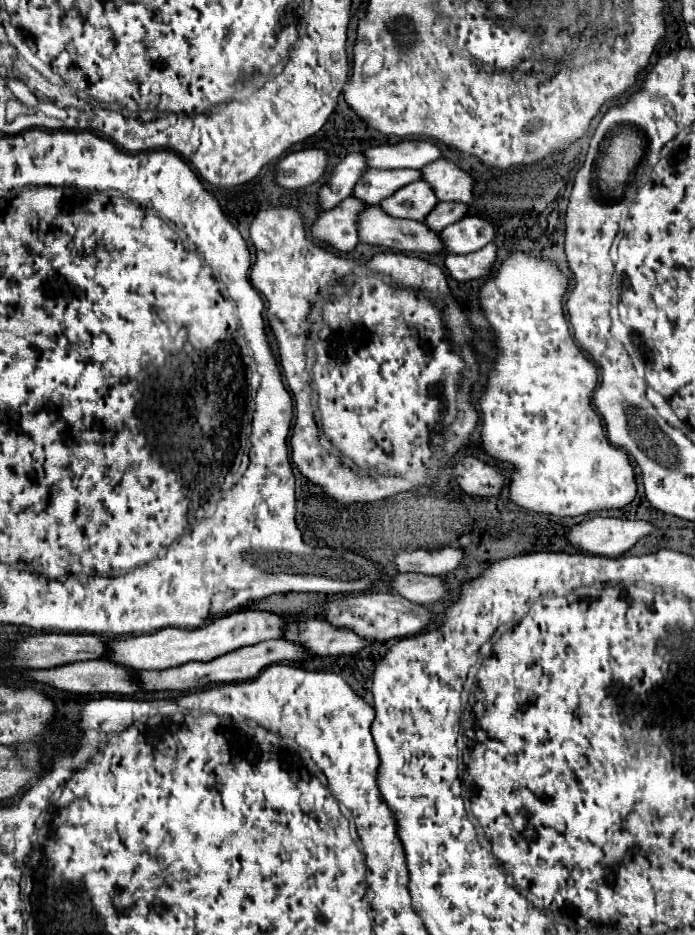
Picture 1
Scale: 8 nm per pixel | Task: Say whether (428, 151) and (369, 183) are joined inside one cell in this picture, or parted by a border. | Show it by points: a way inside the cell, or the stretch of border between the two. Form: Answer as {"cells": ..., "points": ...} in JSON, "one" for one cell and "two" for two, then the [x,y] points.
{"cells":"two","points":[[369,168],[377,168],[384,170],[397,170],[409,168],[421,170]]}

